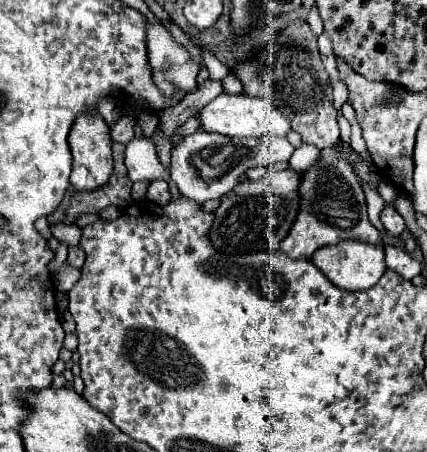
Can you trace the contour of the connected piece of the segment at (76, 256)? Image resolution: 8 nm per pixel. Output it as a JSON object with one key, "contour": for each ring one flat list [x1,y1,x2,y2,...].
{"contour":[[79,246,75,248,69,248,69,256,67,256,67,266,71,268,81,268,83,266,83,260,85,260,85,254,79,250]]}

